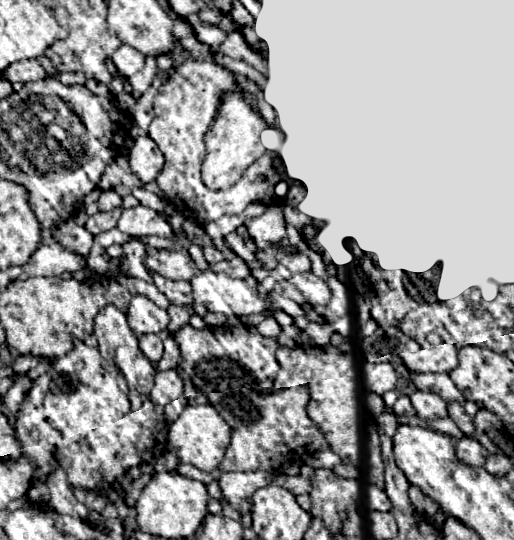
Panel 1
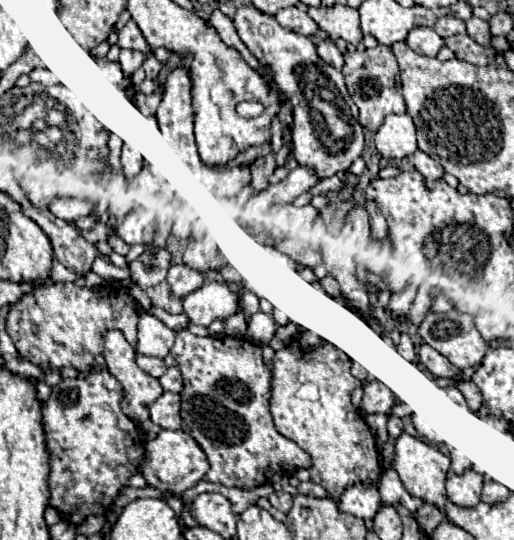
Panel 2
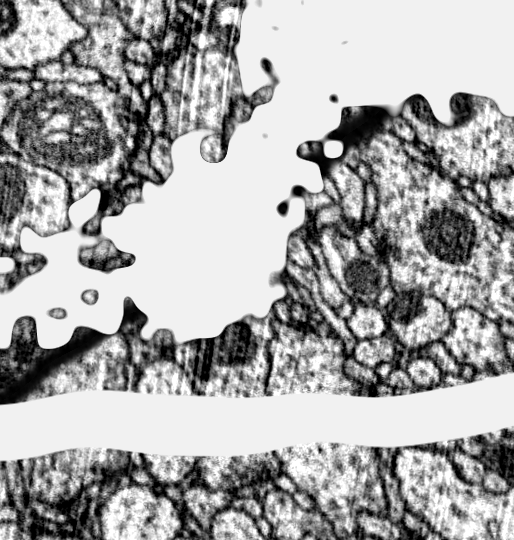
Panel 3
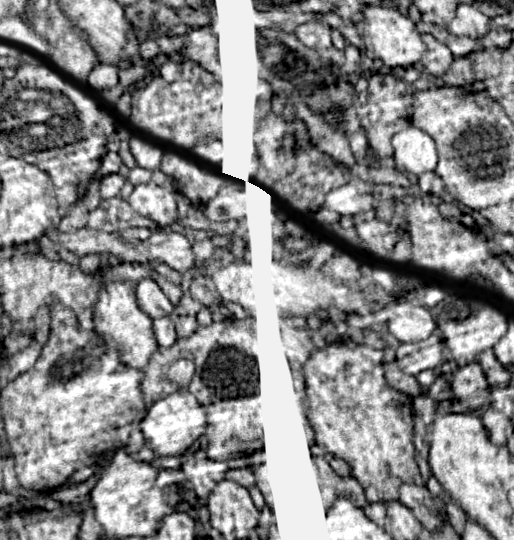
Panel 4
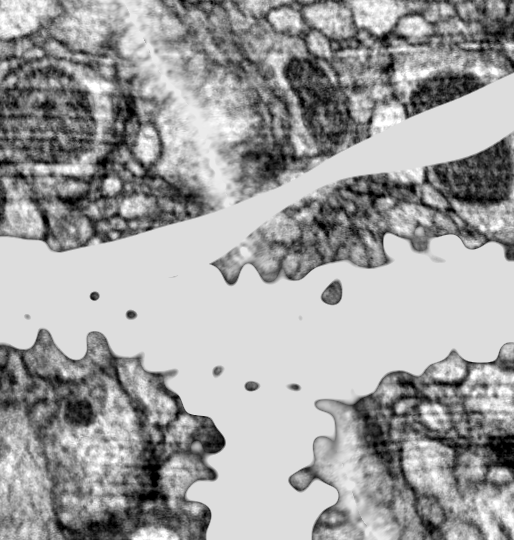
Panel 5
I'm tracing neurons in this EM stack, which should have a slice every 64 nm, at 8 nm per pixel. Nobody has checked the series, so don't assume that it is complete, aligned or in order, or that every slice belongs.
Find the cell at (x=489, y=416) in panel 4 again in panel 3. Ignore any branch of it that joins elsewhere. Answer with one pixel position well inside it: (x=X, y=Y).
(x=471, y=469)

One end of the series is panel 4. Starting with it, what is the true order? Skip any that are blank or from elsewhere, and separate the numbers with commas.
4, 3, 1, 5, 2

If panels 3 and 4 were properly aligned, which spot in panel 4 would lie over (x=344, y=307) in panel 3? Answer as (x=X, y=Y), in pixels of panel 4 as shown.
(x=387, y=309)

